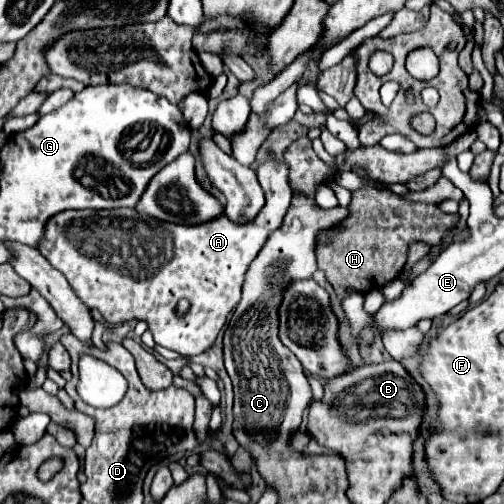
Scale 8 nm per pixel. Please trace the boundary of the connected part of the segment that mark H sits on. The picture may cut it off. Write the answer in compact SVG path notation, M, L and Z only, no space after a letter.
M387 188L355 190L347 208L349 216L339 222L339 230L327 242L315 244L317 268L325 272L339 300L351 292L367 294L399 278L407 262L407 246L411 242L437 246L445 230L459 222L459 214L445 214L435 204L413 202Z

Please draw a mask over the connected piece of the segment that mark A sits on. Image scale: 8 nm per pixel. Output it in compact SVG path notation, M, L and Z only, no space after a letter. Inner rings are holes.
M273 150L257 166L265 190L265 206L251 224L237 226L219 216L207 224L185 226L155 220L131 208L63 210L47 220L39 252L57 268L87 308L99 310L109 324L145 320L159 346L195 356L213 346L229 312L241 298L243 276L267 236L281 226L291 202L287 166ZM189 300L189 310L177 314L177 302Z

